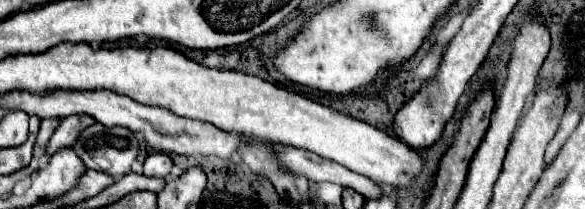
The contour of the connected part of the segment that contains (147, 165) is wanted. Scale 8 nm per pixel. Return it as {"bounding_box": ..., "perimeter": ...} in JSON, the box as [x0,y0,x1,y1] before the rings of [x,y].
{"bounding_box":[144,152,170,178],"perimeter":[[[154,152],[144,160],[144,176],[164,178],[170,174],[170,156],[162,152]]]}

